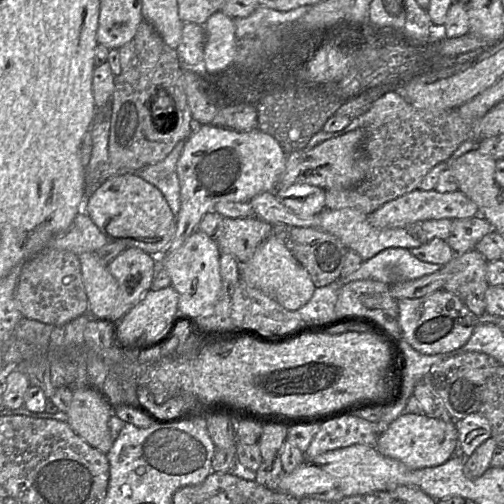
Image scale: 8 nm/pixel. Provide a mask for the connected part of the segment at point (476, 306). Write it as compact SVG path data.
M475 249L455 255L455 259L457 270L446 281L444 290L460 298L476 316L486 314L488 260Z

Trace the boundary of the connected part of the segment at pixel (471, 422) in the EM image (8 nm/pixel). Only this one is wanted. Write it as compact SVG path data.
M479 412L455 420L459 448L462 455L469 457L483 442L491 438L488 419Z

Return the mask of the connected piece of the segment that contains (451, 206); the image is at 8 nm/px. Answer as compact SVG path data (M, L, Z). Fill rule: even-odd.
M416 189L383 204L368 216L368 222L377 228L396 228L431 219L470 218L478 212L477 204L460 190L441 193L436 190Z

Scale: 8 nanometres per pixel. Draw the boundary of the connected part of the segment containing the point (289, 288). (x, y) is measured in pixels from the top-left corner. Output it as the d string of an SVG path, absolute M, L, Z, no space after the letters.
M273 233L259 245L250 260L241 263L240 280L262 291L289 311L304 306L316 289L307 270Z

